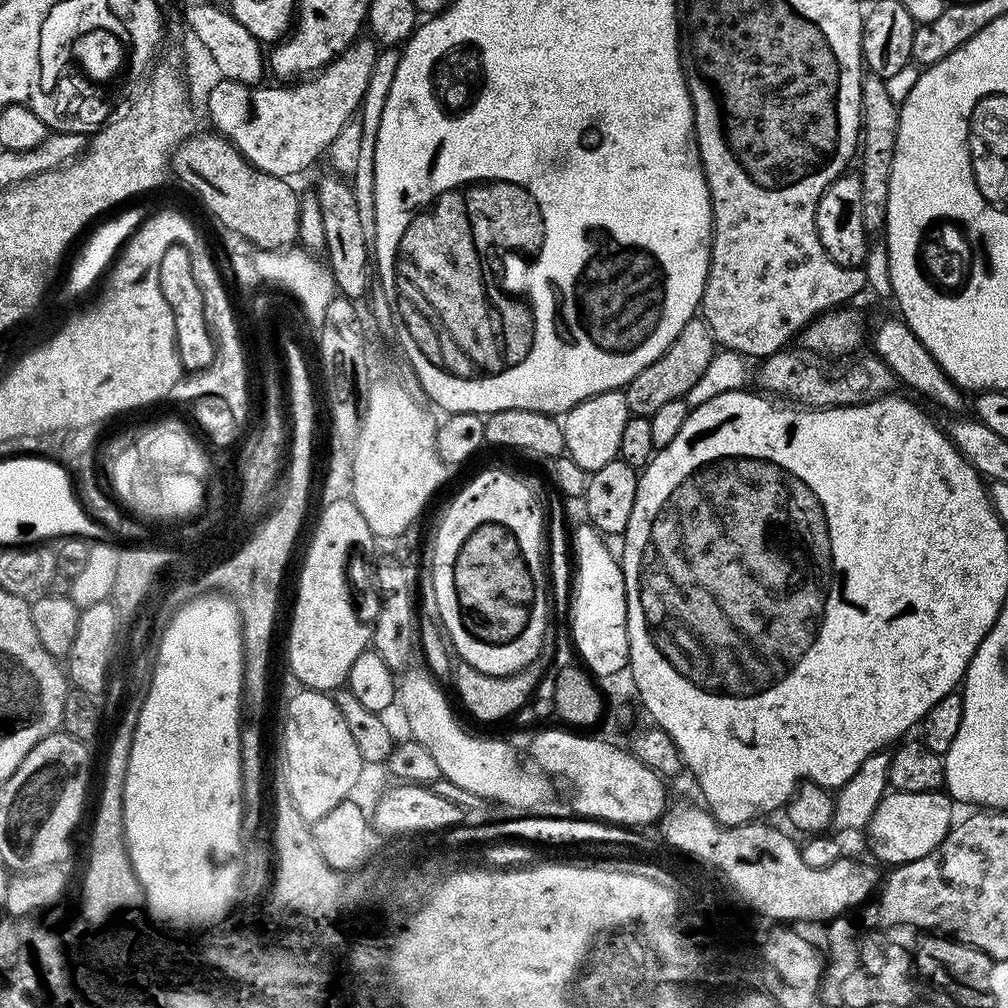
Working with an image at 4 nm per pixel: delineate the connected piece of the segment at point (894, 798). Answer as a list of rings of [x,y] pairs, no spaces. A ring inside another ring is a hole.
[[[889,791],[878,802],[874,818],[868,823],[866,835],[872,843],[872,852],[887,866],[914,862],[926,858],[941,842],[947,838],[948,829],[954,823],[952,817],[954,801],[943,791],[910,794],[909,792]]]

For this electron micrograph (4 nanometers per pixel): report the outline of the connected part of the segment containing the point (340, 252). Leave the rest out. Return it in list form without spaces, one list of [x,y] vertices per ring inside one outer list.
[[[339,174],[327,175],[314,184],[322,210],[323,233],[326,234],[326,267],[332,273],[335,291],[347,300],[360,302],[368,292],[368,279],[374,276],[374,268],[370,263],[370,238],[362,230],[358,202],[354,202],[351,183]]]

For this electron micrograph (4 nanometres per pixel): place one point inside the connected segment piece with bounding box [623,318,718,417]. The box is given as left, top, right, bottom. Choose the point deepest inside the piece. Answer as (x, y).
(669, 378)

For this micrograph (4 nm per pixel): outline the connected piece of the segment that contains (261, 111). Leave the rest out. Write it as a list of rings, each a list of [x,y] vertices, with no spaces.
[[[356,39],[325,68],[291,86],[264,88],[221,80],[211,91],[206,105],[211,127],[266,174],[293,178],[306,171],[319,156],[321,159],[327,153],[338,130],[346,126],[364,100],[378,51],[375,39],[364,39]]]

